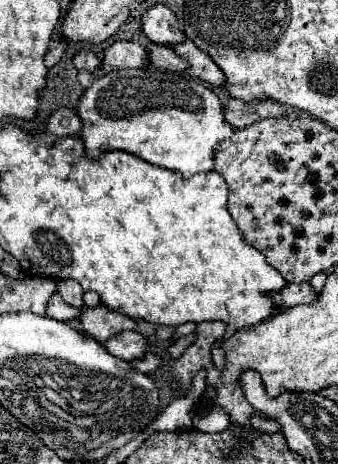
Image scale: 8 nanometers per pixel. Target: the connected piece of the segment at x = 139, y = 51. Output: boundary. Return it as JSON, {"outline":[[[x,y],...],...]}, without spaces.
{"outline":[[[115,41],[105,49],[105,59],[99,75],[107,75],[119,69],[141,69],[147,65],[147,49],[135,41]]]}

